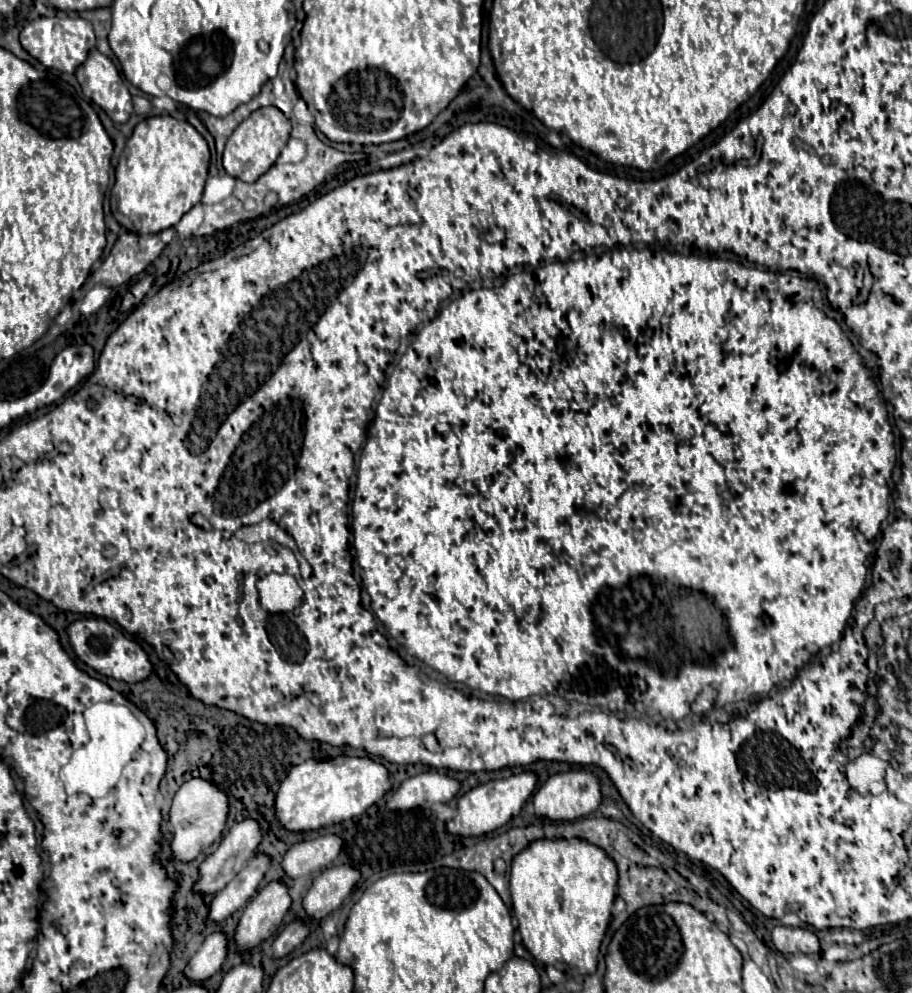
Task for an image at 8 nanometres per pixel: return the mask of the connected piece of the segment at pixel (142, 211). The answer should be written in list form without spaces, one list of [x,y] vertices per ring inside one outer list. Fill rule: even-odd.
[[[169,114],[145,118],[135,126],[133,136],[127,140],[127,146],[115,168],[115,186],[111,188],[109,200],[115,220],[135,234],[157,234],[165,228],[175,226],[181,220],[181,216],[191,210],[191,206],[201,202],[209,160],[211,156],[205,138],[189,122],[175,120]]]

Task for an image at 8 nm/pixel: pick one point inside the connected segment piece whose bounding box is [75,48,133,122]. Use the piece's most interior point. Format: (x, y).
(98, 76)

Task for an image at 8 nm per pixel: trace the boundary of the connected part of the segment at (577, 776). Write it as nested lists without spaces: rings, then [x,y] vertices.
[[[569,770],[559,772],[551,776],[533,796],[533,808],[537,818],[547,820],[575,820],[585,814],[591,814],[601,804],[601,792],[599,792],[599,778],[585,770]]]

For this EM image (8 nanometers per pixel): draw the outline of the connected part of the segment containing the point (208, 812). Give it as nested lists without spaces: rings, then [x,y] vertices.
[[[193,778],[185,782],[179,792],[173,798],[171,810],[169,810],[169,824],[171,824],[171,858],[179,862],[191,862],[201,854],[201,848],[213,844],[221,838],[227,822],[227,792],[217,788],[213,782],[207,782],[203,778]]]

